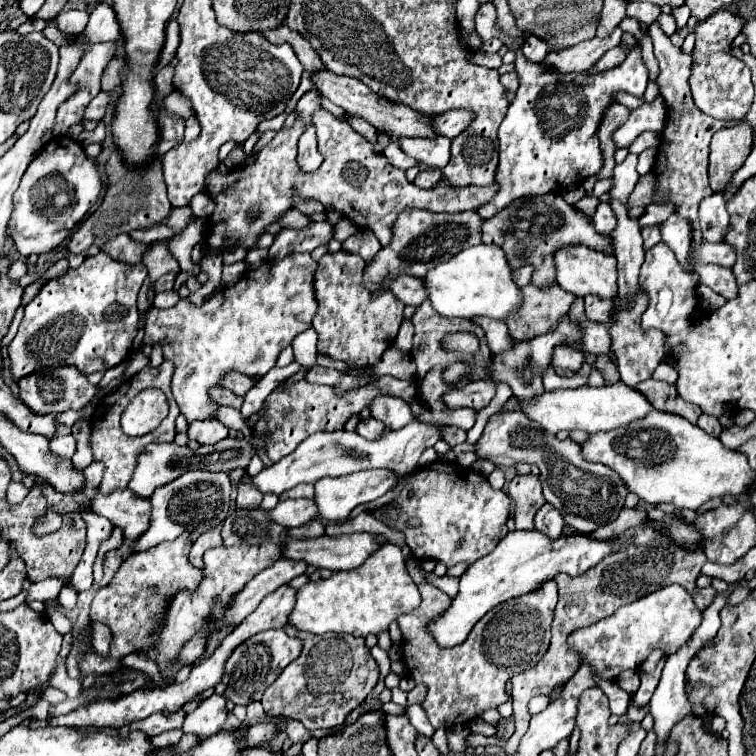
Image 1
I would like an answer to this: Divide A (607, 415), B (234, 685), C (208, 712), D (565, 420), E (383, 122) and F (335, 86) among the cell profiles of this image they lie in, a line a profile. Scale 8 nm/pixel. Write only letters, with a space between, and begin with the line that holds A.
A D
B
C
E F

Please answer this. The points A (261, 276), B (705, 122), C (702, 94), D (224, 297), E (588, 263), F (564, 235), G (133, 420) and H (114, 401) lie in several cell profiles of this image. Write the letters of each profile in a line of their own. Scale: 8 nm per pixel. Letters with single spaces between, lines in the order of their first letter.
A D
B
C
E
F
G
H

